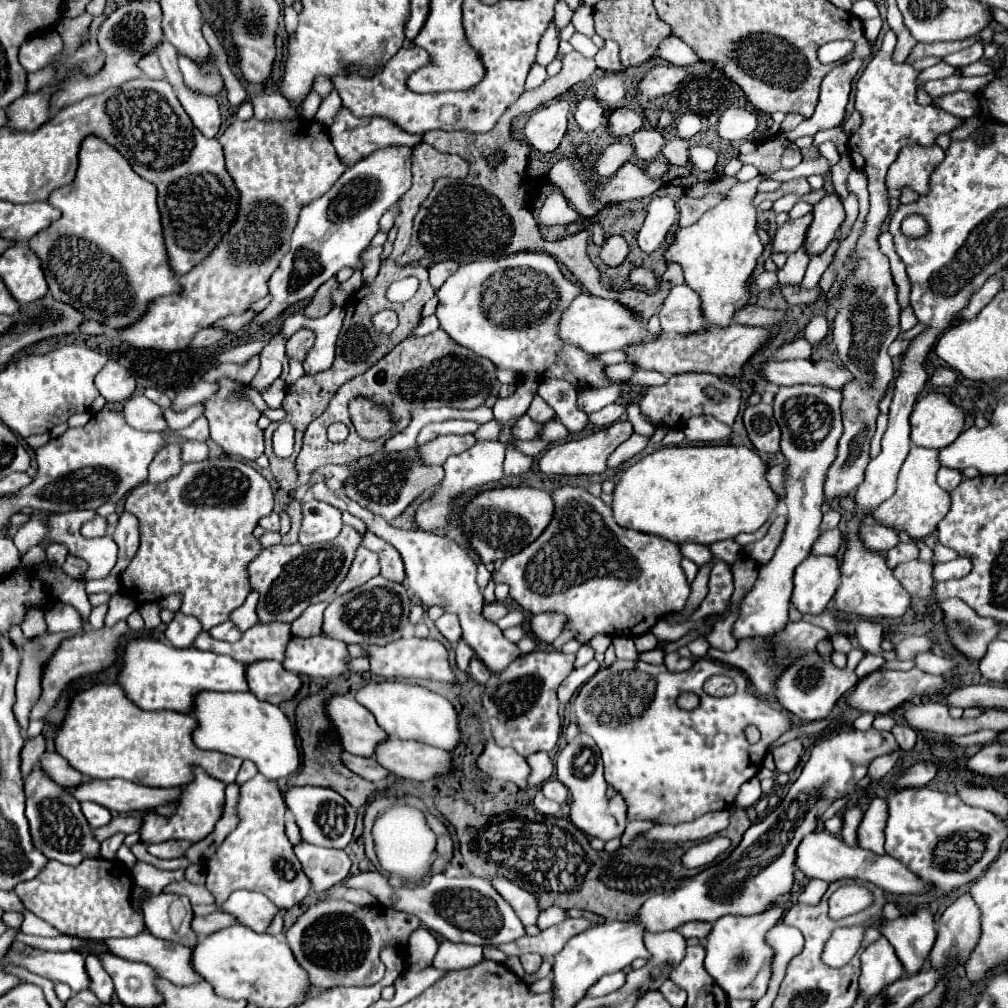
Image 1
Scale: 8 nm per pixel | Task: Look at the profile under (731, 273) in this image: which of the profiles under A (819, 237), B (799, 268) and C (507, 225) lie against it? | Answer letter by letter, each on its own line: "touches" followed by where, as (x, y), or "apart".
A: apart
B: apart
C: touches (681, 271)

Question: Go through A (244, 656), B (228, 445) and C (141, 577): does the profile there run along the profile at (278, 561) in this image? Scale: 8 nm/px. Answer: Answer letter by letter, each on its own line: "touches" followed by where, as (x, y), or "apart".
A: touches (274, 620)
B: apart
C: touches (248, 569)

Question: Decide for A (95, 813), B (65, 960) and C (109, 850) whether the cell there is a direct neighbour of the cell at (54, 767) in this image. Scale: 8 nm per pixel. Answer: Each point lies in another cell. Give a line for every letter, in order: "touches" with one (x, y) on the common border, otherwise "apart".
A: apart
B: apart
C: apart

